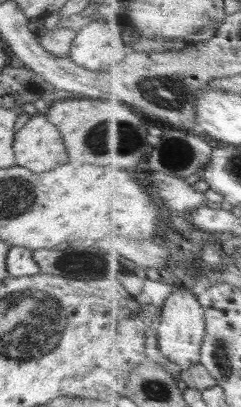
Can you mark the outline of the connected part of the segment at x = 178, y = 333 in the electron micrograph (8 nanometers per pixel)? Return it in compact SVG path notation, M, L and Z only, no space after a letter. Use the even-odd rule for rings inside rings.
M175 287L174 293L167 299L162 307L161 322L152 331L158 331L158 339L155 339L165 358L180 365L183 369L194 367L202 363L203 346L206 330L205 307L200 303L200 299L194 295L193 289L188 287Z

